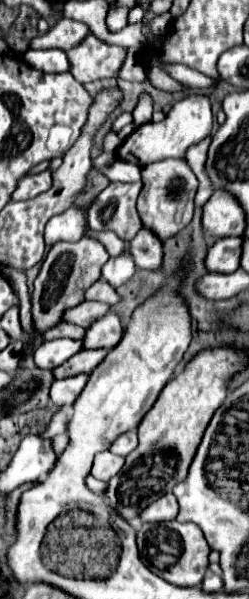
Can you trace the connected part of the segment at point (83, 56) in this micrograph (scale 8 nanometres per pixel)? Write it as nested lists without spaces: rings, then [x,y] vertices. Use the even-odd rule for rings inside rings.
[[[88,33],[88,37],[76,47],[68,49],[70,57],[70,73],[80,83],[90,83],[96,79],[118,77],[128,49],[120,45],[110,45],[96,35]]]

